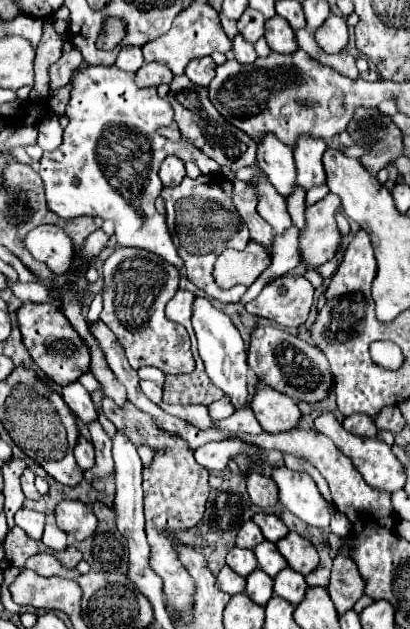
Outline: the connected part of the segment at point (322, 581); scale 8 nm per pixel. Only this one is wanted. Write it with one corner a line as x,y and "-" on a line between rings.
318,567
316,571
312,571
312,573
306,575
306,583
310,587
314,587
314,585
328,587
328,581
330,581
330,569
324,569
324,567

